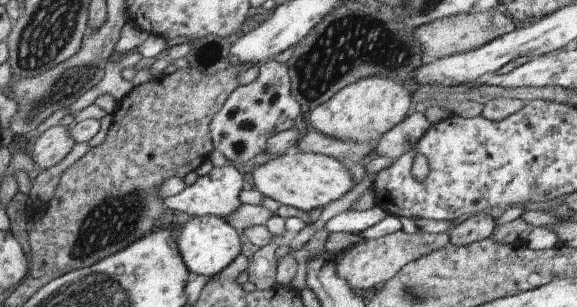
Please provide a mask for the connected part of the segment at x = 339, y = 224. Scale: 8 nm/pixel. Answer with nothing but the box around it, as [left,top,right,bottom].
[324,205,388,233]

